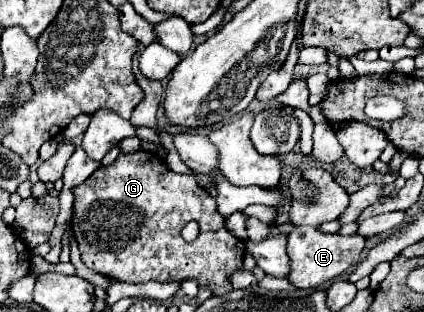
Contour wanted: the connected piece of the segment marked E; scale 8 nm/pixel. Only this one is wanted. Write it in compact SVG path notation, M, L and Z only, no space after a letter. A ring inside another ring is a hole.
M295 227L287 237L287 255L291 257L291 275L289 281L299 289L317 289L349 267L361 261L365 249L365 237L361 235L339 235L339 233L321 233L317 227Z

